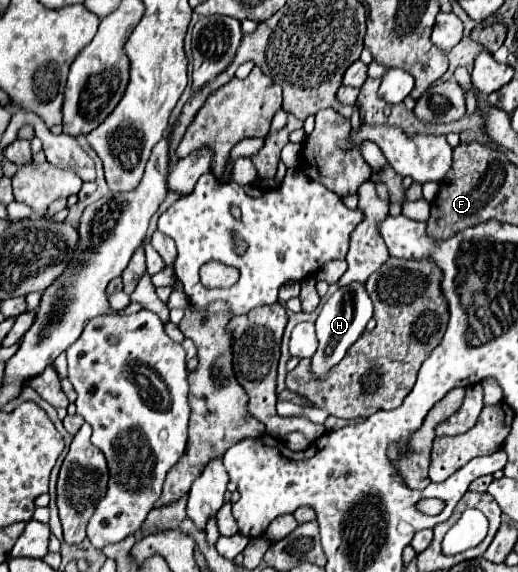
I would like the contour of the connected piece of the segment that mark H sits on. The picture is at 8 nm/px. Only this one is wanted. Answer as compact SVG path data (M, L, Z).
M351 283L333 293L333 297L327 299L323 305L319 317L317 317L317 339L319 347L317 353L311 357L311 373L315 379L325 379L327 373L345 357L347 349L361 337L365 331L365 325L369 323L373 315L373 303L369 295L365 293L365 285Z

